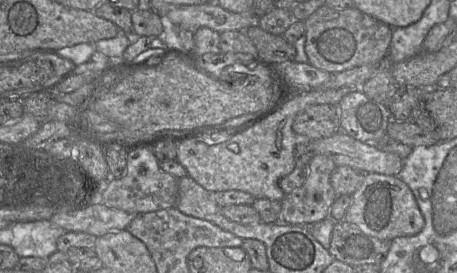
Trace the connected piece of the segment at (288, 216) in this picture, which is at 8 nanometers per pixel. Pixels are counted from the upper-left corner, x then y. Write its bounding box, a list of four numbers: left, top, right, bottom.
[281,154,337,224]

